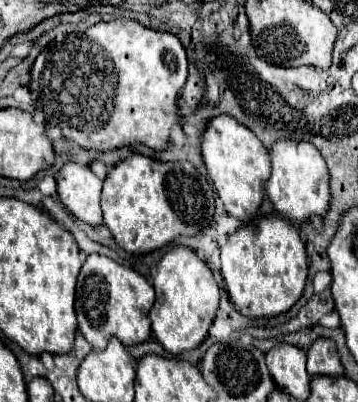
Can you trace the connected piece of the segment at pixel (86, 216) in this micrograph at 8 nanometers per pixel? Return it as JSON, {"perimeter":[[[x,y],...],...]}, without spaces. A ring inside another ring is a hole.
{"perimeter":[[[66,163],[56,173],[56,183],[60,201],[74,217],[94,227],[102,223],[102,211],[100,211],[102,181],[90,171],[88,165]]]}

